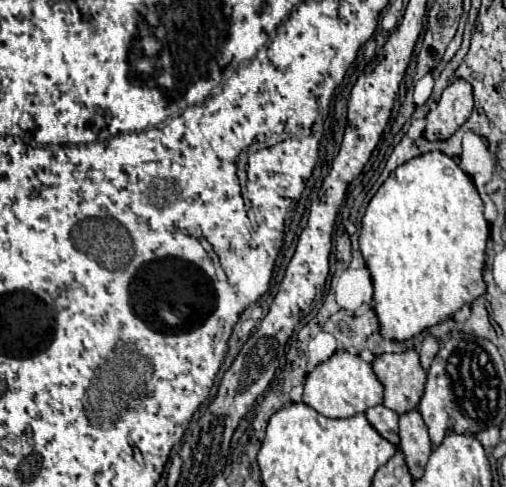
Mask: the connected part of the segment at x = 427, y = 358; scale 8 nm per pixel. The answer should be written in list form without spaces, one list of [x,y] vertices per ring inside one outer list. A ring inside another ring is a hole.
[[[425,338],[425,340],[423,340],[423,344],[421,344],[421,352],[419,352],[423,370],[427,370],[427,368],[431,366],[431,362],[433,362],[435,354],[437,354],[437,340],[435,340],[435,338]]]

